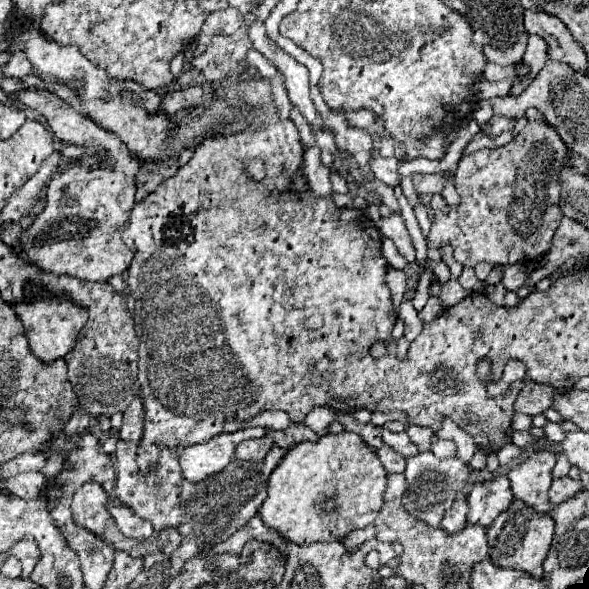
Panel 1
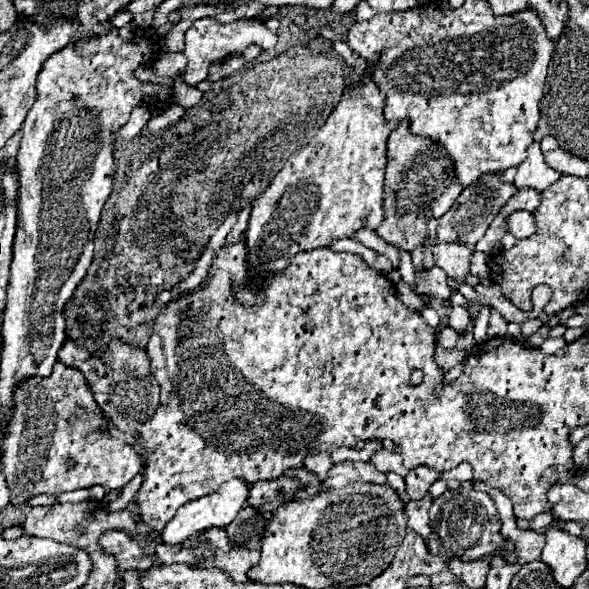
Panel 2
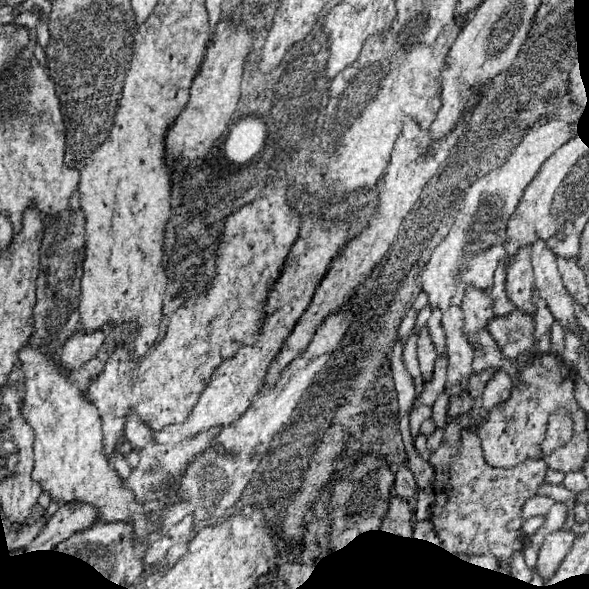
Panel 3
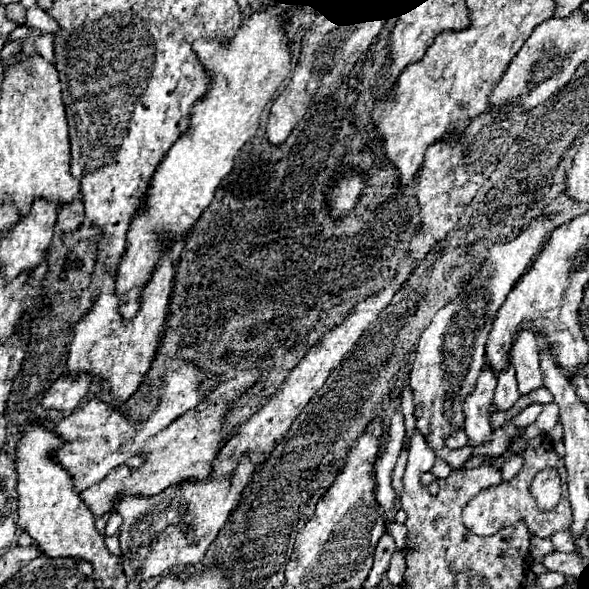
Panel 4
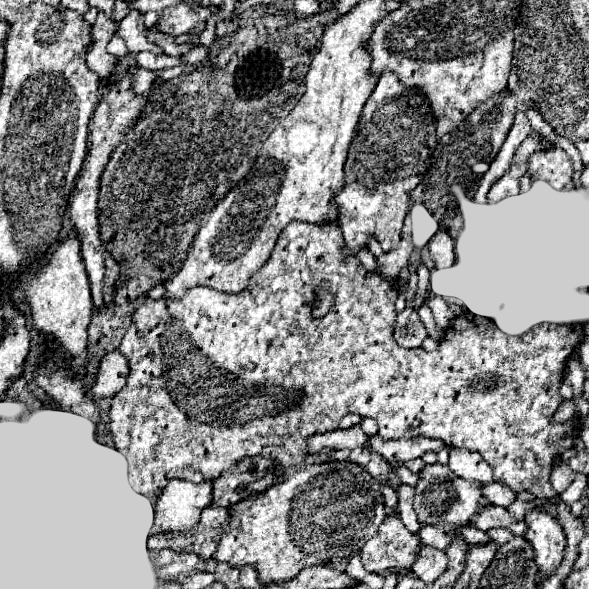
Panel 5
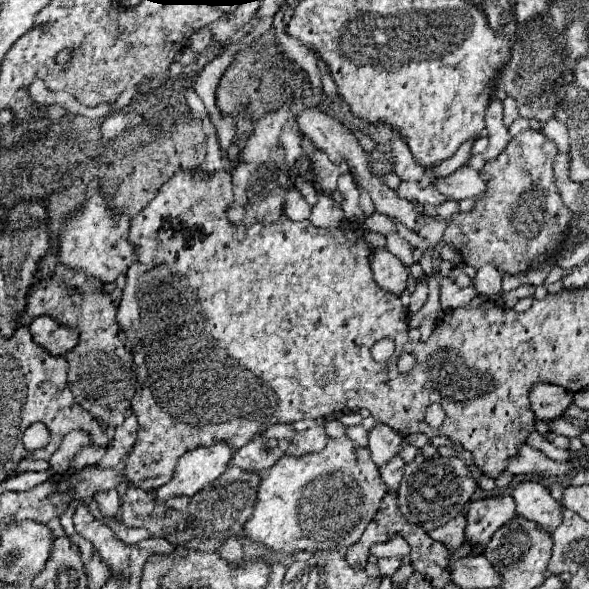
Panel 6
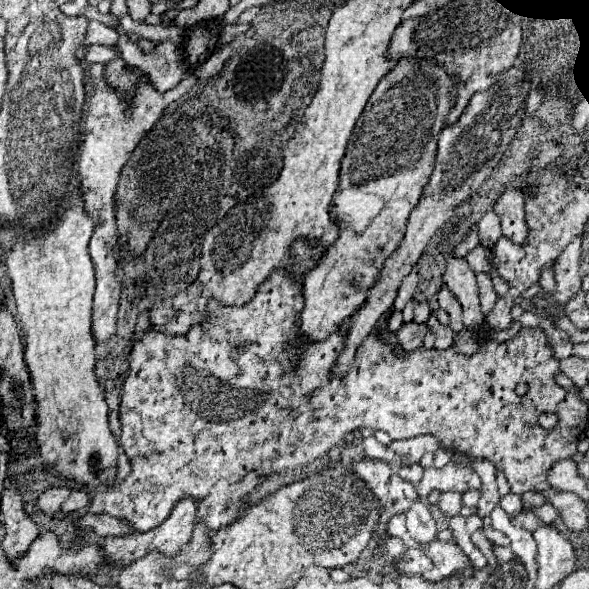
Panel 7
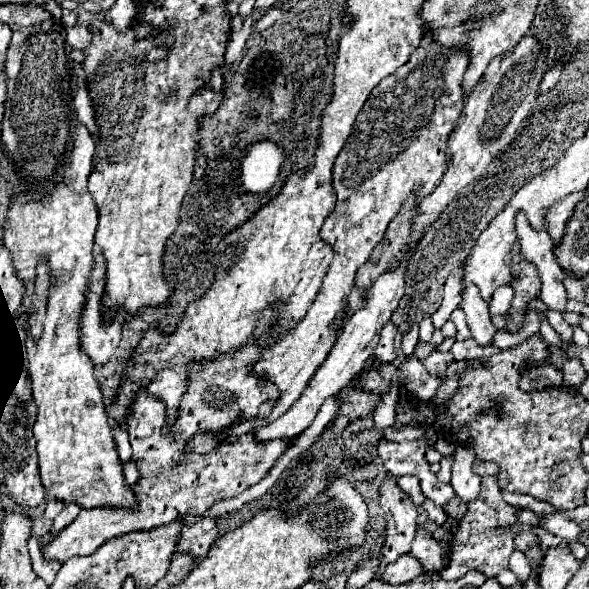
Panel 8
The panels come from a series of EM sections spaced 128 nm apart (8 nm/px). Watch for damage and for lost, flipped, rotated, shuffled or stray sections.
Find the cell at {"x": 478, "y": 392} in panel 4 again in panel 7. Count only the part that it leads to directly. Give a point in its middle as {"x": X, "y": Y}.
{"x": 460, "y": 278}

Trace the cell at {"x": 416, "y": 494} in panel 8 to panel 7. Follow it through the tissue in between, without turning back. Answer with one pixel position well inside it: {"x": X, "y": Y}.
{"x": 413, "y": 474}

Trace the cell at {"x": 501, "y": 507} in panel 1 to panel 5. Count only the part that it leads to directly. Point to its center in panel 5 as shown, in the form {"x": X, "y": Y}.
{"x": 479, "y": 559}

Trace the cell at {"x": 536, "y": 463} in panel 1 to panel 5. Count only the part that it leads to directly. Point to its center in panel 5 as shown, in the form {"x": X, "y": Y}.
{"x": 548, "y": 538}

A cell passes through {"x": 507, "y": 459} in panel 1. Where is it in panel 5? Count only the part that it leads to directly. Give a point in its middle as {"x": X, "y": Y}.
{"x": 583, "y": 463}

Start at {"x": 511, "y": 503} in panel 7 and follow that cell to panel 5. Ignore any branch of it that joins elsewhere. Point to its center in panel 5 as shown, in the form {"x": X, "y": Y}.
{"x": 499, "y": 495}

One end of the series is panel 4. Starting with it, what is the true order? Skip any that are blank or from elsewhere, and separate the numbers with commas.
4, 3, 8, 7, 5, 2, 6, 1

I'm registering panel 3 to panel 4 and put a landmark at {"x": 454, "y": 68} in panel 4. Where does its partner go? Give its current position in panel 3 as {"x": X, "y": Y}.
{"x": 436, "y": 15}

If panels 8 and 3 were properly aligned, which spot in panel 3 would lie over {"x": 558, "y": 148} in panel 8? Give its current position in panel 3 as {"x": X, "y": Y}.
{"x": 536, "y": 111}

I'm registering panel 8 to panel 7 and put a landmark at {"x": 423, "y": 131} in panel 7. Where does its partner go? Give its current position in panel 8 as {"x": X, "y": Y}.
{"x": 423, "y": 131}

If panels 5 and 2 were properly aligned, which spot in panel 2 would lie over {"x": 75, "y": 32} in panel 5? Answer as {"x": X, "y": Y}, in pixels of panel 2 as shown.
{"x": 111, "y": 52}

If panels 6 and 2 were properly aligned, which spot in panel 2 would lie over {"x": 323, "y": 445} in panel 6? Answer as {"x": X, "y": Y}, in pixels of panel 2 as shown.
{"x": 347, "y": 472}

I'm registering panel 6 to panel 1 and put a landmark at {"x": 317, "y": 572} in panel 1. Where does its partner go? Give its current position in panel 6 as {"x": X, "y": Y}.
{"x": 317, "y": 572}

